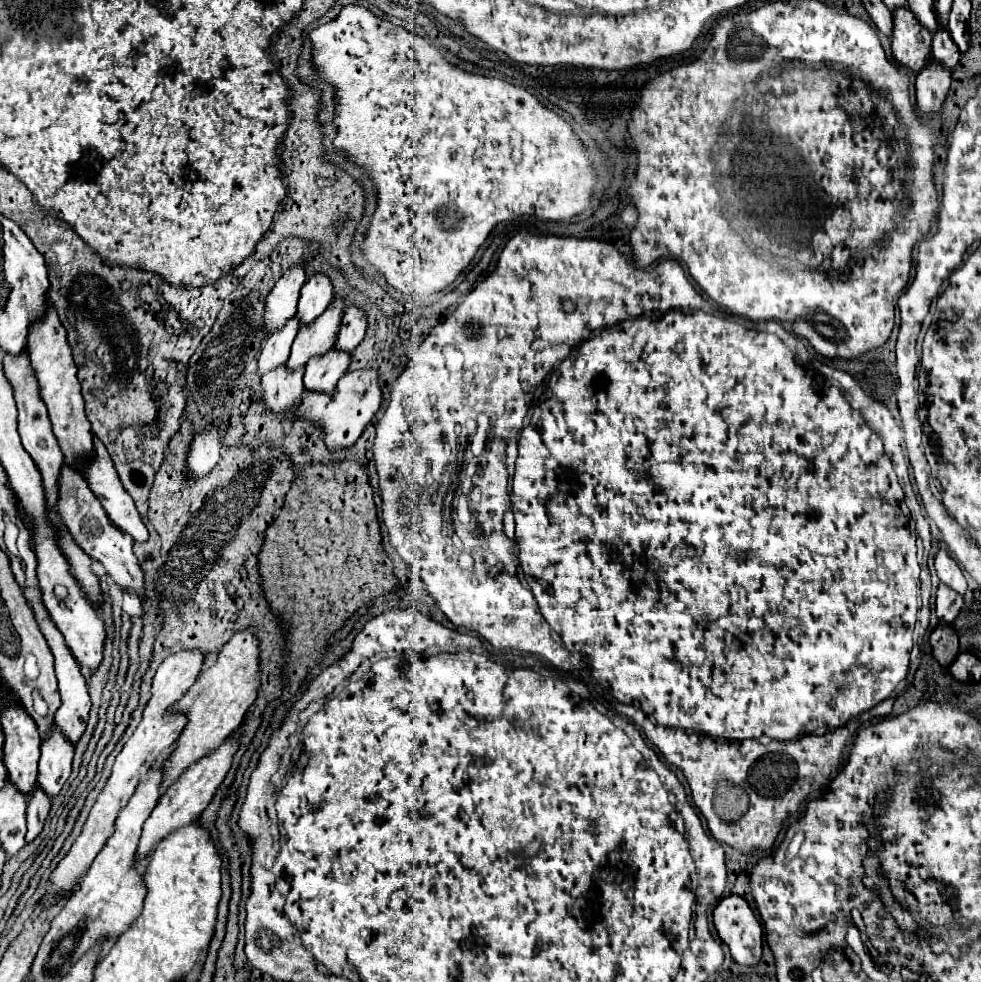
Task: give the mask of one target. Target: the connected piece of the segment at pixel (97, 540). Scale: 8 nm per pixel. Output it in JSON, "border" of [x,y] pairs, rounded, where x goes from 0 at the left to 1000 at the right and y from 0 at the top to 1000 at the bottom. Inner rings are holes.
{"border":[[[64,473],[58,487],[58,501],[60,501],[58,511],[60,527],[64,530],[64,534],[68,536],[70,544],[81,554],[81,558],[85,558],[85,562],[91,564],[93,568],[99,568],[107,576],[109,585],[115,589],[117,595],[121,595],[125,601],[136,601],[142,607],[146,607],[146,582],[136,564],[136,548],[113,536],[113,530],[109,527],[105,515],[101,515],[101,509],[89,495],[87,487],[78,483],[78,479],[74,479],[72,475]]]}

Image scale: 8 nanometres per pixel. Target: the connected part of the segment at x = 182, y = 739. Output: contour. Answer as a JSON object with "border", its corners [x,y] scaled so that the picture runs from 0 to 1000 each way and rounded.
{"border":[[[248,642],[242,644],[223,664],[217,678],[205,684],[201,695],[195,699],[195,703],[178,717],[178,727],[187,727],[191,731],[191,737],[182,749],[182,754],[176,758],[176,766],[166,776],[166,792],[164,792],[164,809],[168,809],[187,788],[193,780],[203,776],[207,770],[217,766],[221,760],[225,760],[231,752],[231,747],[240,745],[252,721],[260,713],[260,705],[264,699],[264,662],[262,662],[262,650]]]}

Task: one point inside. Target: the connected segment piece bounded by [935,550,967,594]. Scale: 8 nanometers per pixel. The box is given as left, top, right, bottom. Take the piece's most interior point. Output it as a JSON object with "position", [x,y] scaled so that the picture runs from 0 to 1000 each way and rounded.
{"position":[967,584]}

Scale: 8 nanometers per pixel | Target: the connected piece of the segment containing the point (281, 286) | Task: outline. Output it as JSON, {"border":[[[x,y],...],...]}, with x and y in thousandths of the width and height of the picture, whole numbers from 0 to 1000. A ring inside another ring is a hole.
{"border":[[[299,271],[293,275],[278,295],[270,303],[270,318],[268,318],[268,332],[272,342],[280,340],[280,336],[286,336],[295,324],[303,318],[303,305],[305,297],[311,289],[311,277],[307,271]]]}

